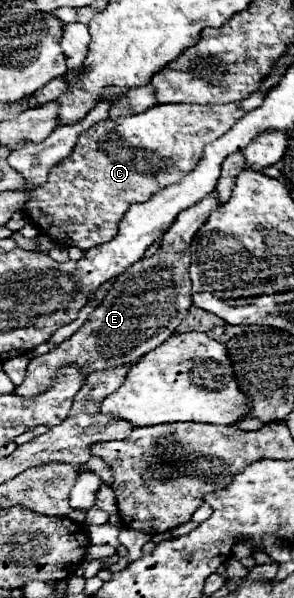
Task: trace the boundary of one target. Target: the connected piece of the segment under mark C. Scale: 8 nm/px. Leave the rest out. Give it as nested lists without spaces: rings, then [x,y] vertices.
[[[254,92],[250,98],[230,104],[158,104],[142,114],[118,120],[100,120],[78,136],[72,154],[50,170],[48,180],[40,188],[28,192],[24,212],[42,234],[50,236],[62,248],[76,246],[80,250],[90,250],[98,244],[110,242],[116,236],[120,218],[126,214],[132,202],[146,202],[160,188],[170,186],[184,174],[192,172],[202,156],[204,146],[226,134],[246,112],[256,110],[262,100],[262,92]]]

